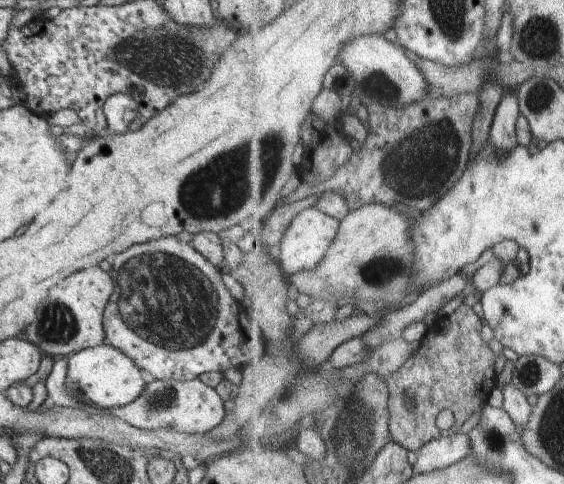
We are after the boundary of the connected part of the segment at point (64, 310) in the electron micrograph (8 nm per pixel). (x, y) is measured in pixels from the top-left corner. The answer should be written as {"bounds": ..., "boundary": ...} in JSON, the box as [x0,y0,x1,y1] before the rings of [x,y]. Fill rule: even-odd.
{"bounds":[23,265,115,358],"boundary":[[[100,265],[70,274],[64,278],[64,282],[52,288],[52,294],[48,294],[44,306],[40,306],[36,318],[26,326],[23,336],[44,355],[53,358],[67,357],[85,348],[96,348],[104,344],[106,336],[102,328],[102,314],[115,289],[110,273],[105,272]]]}

